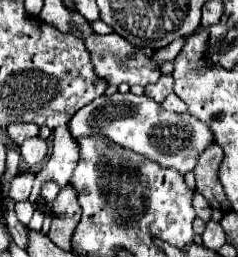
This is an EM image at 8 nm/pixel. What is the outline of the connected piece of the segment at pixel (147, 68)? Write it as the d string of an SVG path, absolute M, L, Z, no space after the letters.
M120 34L94 36L84 40L90 54L94 70L108 84L140 84L148 86L158 82L160 68L154 60L144 56L136 46L130 46Z

